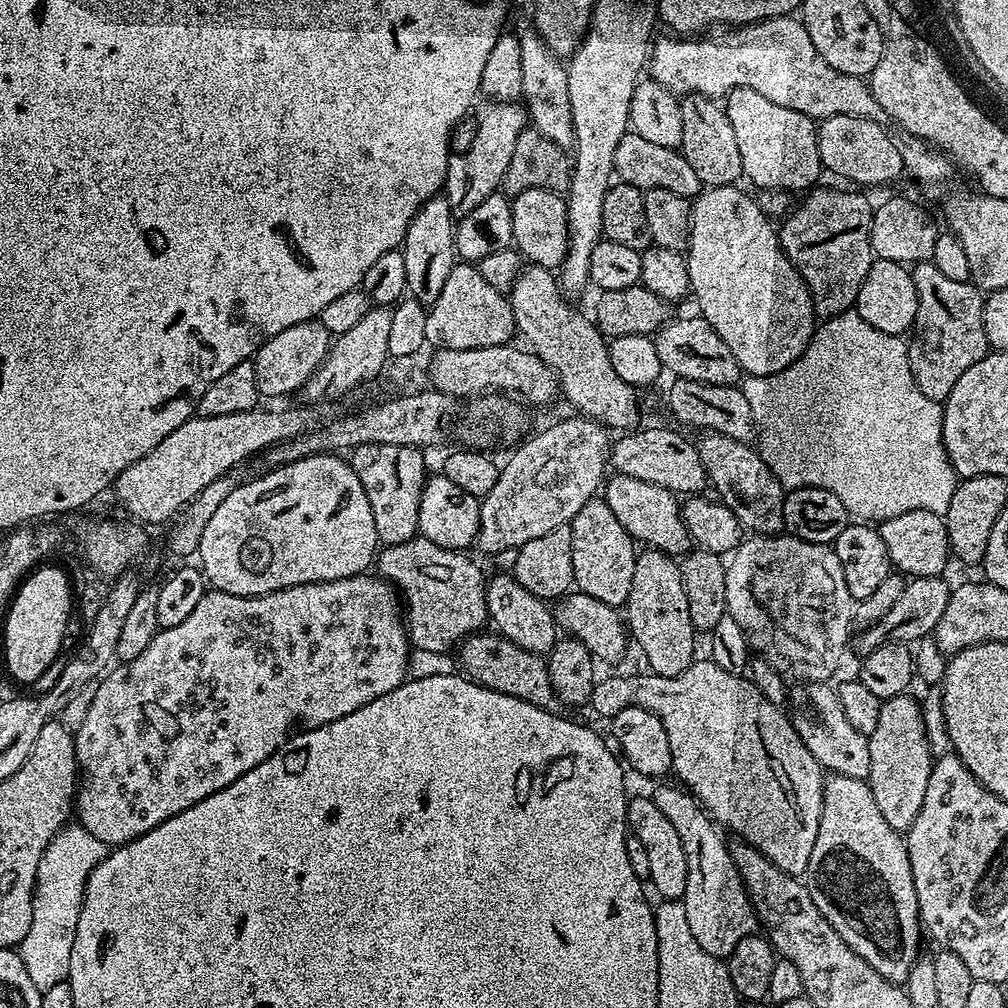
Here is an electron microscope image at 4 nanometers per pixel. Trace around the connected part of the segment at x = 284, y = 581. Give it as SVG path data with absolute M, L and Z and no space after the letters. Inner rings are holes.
M321 454L307 456L298 462L284 464L280 468L265 471L265 476L257 480L249 479L238 486L232 494L227 495L218 510L211 515L206 530L202 533L201 544L198 551L199 567L204 573L204 579L215 591L234 594L235 596L265 596L278 590L293 588L299 584L325 584L331 580L341 580L367 573L373 567L378 555L380 539L374 530L374 513L370 510L370 498L366 498L366 490L362 490L362 482L358 482L358 474L354 474L351 463L336 454Z

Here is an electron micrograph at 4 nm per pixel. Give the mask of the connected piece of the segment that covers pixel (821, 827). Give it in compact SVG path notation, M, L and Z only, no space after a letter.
M829 775L825 779L824 793L822 794L822 818L818 818L818 838L814 838L814 850L810 854L806 883L810 890L810 898L814 898L814 906L818 906L818 910L822 910L822 918L826 918L826 922L830 922L830 926L834 926L834 930L838 930L838 938L842 938L842 942L846 942L846 946L850 946L850 950L854 950L854 954L858 954L858 958L862 958L870 966L874 966L874 970L878 970L878 974L882 974L882 978L903 985L908 979L916 957L922 952L922 948L920 948L922 925L918 910L918 894L914 894L914 874L910 870L910 854L905 837L896 832L894 826L890 826L890 822L886 822L886 818L882 818L882 810L878 810L878 802L874 802L874 794L870 790L867 780L834 775Z

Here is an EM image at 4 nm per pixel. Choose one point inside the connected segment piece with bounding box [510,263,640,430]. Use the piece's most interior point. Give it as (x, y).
(576, 350)

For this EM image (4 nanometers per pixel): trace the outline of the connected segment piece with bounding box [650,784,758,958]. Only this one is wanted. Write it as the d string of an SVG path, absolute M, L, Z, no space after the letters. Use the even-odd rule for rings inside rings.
M664 784L661 788L656 788L654 790L651 789L650 795L652 797L652 801L654 801L654 803L658 806L658 810L662 810L662 814L666 814L666 818L670 818L670 823L674 825L674 831L678 833L678 838L682 842L682 850L686 850L686 890L682 897L684 905L686 906L686 918L690 921L690 931L694 933L694 938L697 940L698 946L702 946L702 950L706 950L706 954L726 958L734 950L734 946L738 946L738 942L742 942L742 938L751 936L757 931L758 921L756 919L756 911L752 908L752 903L748 897L748 891L744 888L742 878L734 866L734 858L728 853L728 844L726 843L726 840L723 840L723 838L720 837L720 835L722 835L721 829L713 823L708 813L701 808L700 801L697 800L691 792L680 786L675 787L676 788L671 788L670 785Z

